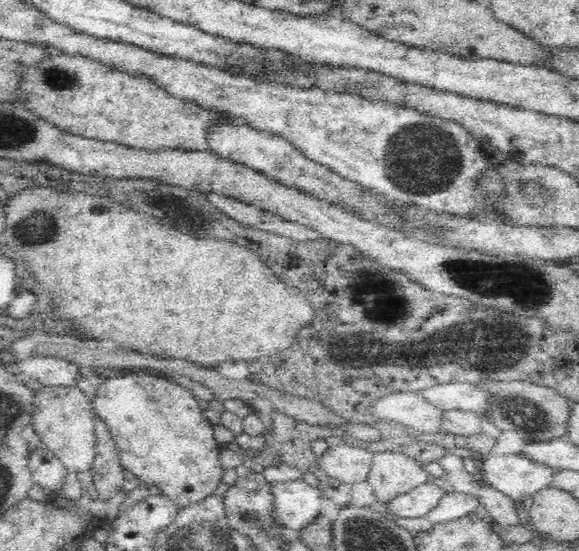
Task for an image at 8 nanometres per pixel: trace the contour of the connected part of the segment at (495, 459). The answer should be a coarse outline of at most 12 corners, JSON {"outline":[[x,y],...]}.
{"outline":[[528,456],[477,463],[487,485],[519,501],[561,470]]}

